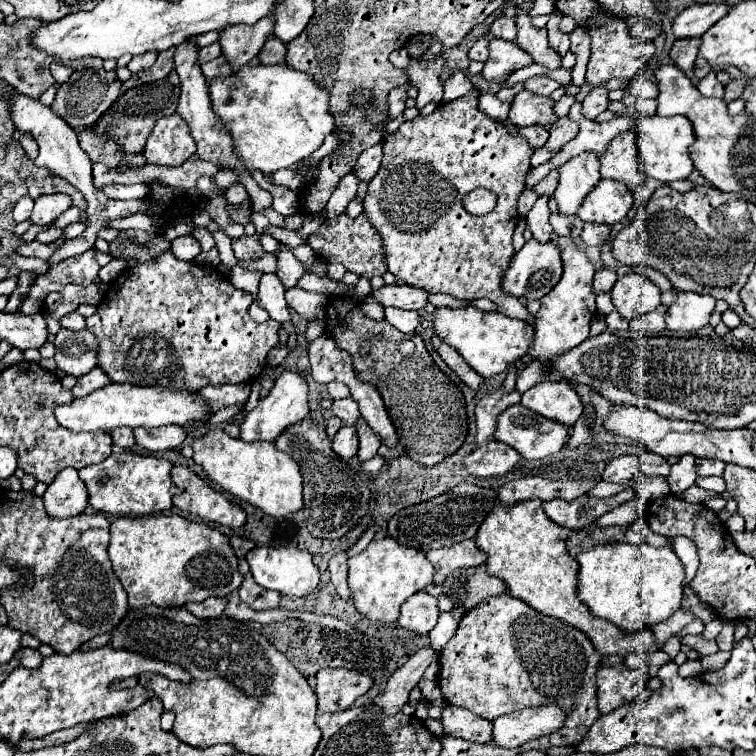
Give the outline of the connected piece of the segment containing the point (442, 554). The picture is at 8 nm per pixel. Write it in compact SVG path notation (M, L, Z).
M465 540L449 548L429 550L427 558L435 566L435 578L433 578L435 584L441 584L455 568L483 564L487 560L487 554L477 548L475 540Z

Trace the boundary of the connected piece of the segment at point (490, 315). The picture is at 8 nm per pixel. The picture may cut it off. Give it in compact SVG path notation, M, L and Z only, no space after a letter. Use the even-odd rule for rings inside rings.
M439 306L433 310L433 328L435 334L459 350L465 362L483 378L497 376L509 368L517 358L527 354L529 344L533 342L533 326L523 320L509 318L501 312L481 312L473 306L467 308L445 308Z

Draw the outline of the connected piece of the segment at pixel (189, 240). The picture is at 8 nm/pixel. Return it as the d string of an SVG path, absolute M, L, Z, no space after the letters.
M187 234L187 236L179 236L179 238L175 238L171 242L171 252L173 252L175 258L185 260L185 262L191 262L193 258L199 256L201 246L199 246L199 242L191 234Z

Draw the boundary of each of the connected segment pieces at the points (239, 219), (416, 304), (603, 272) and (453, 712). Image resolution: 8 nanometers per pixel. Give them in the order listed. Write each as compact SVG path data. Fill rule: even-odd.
M245 202L245 204L237 204L237 206L233 206L233 204L229 204L227 206L227 216L229 216L229 220L231 222L237 222L237 224L247 224L247 222L251 222L249 218L251 218L251 212L253 212L253 208L251 208L251 204L249 202Z
M381 286L379 290L371 290L371 296L383 306L395 306L403 310L419 310L427 304L429 292L421 288L409 286Z
M599 268L597 272L595 272L595 282L593 282L593 290L599 294L599 292L609 292L611 288L613 288L613 284L615 284L615 280L617 280L617 272L615 270L611 270L611 268Z
M448 704L445 708L448 723L445 734L462 737L464 740L477 744L489 744L493 742L493 724L485 718L475 716L466 708Z

